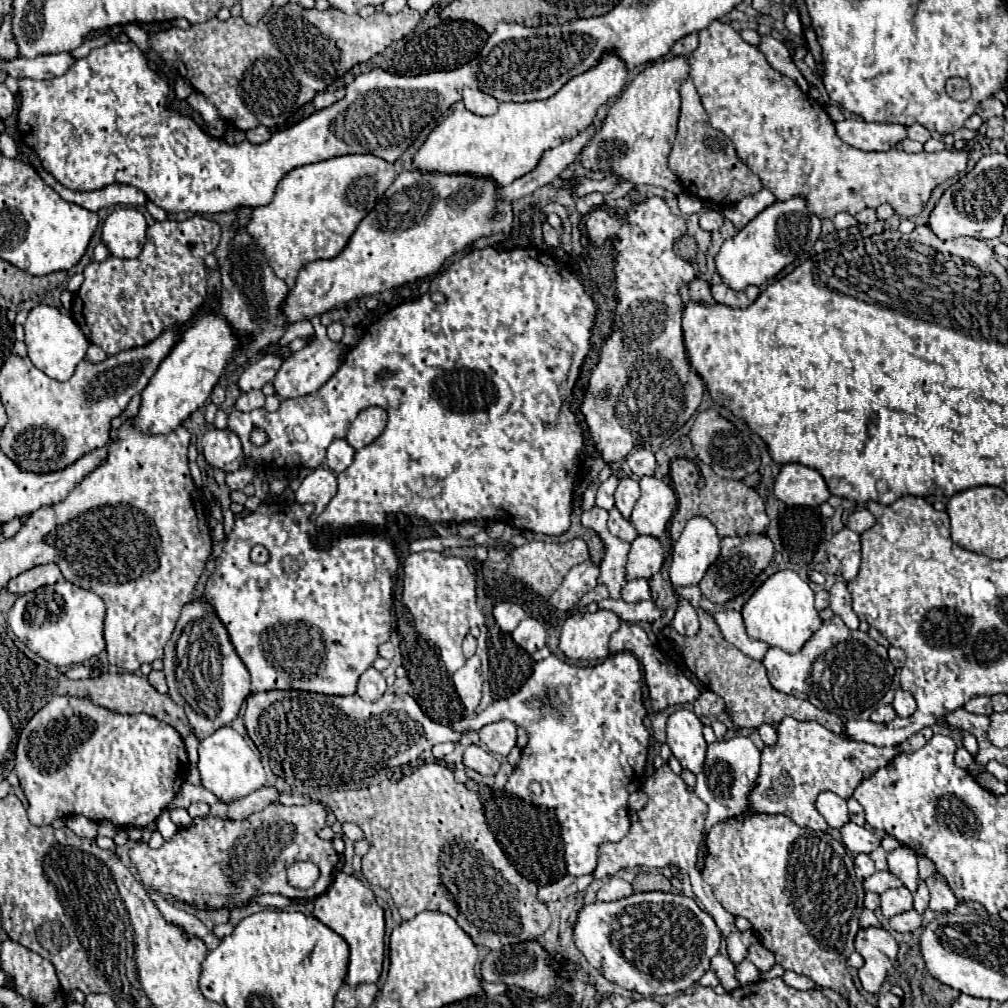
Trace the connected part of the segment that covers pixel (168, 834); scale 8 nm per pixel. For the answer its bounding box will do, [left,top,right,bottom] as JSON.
[157,812,177,840]

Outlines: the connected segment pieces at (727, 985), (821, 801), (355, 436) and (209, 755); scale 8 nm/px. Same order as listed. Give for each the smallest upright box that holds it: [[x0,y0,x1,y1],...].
[[711,954,739,992],[817,792,849,828],[347,406,387,450],[197,726,265,804]]

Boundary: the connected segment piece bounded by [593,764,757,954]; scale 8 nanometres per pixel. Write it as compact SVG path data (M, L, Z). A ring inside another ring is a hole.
M667 764L657 768L653 772L653 776L645 780L643 790L649 796L649 800L647 800L645 808L637 812L639 820L635 824L631 824L631 830L623 840L619 840L615 844L605 842L605 844L599 846L599 860L597 860L597 868L593 872L593 878L599 880L599 878L605 878L605 876L617 874L621 868L631 870L635 866L663 868L671 865L687 868L695 896L703 902L705 910L713 916L719 930L727 936L729 954L731 954L731 940L741 940L743 946L751 946L753 942L757 942L757 936L751 930L747 930L747 932L737 930L735 918L727 910L723 910L723 906L713 898L713 892L709 890L709 884L703 882L699 870L695 868L697 848L699 848L703 822L705 822L705 814L707 814L705 802L701 802L693 792L687 792L683 780L679 776L675 776L673 770Z

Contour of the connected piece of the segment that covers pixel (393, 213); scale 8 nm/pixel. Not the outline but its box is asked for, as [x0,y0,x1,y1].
[283,170,513,322]

